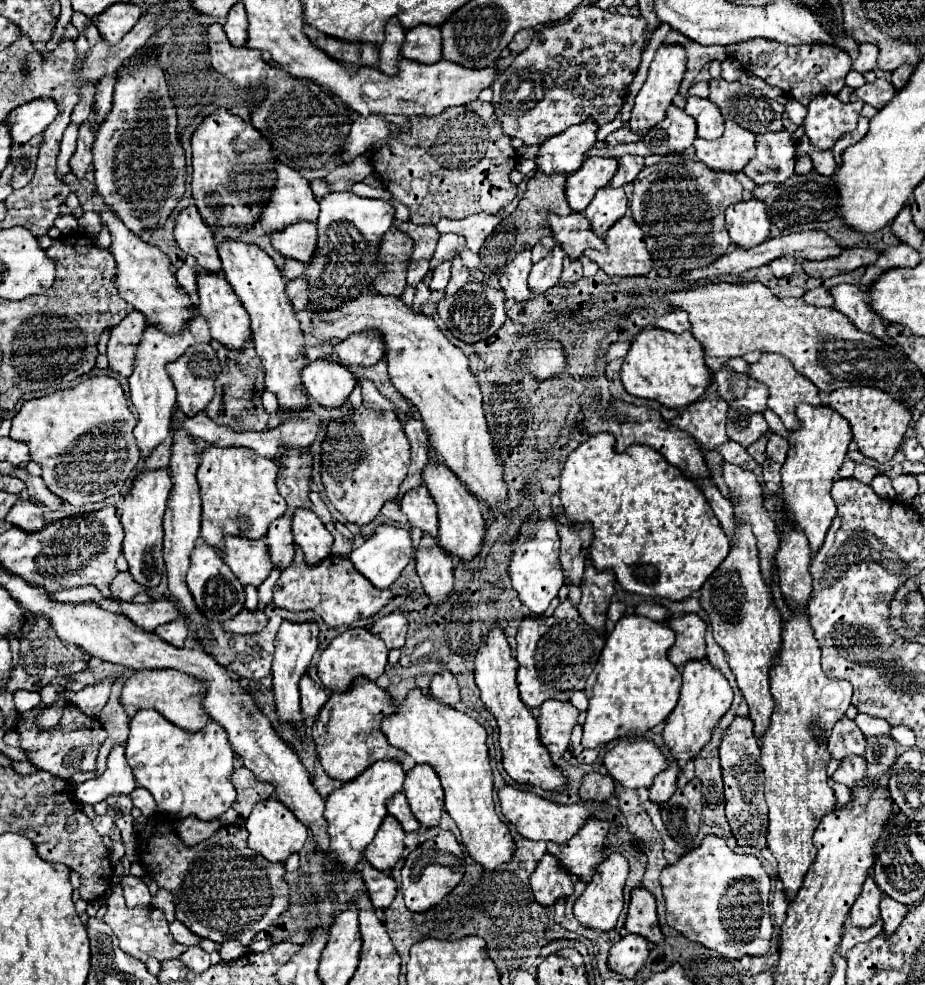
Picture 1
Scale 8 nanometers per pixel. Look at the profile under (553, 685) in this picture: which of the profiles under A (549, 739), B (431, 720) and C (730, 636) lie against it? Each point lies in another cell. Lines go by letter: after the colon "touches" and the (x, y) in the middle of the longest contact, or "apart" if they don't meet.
A: touches (554, 699)
B: apart
C: apart

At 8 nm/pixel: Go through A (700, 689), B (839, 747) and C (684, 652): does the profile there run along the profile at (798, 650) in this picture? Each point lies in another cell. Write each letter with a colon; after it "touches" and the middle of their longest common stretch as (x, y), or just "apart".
A: apart
B: touches (829, 736)
C: apart

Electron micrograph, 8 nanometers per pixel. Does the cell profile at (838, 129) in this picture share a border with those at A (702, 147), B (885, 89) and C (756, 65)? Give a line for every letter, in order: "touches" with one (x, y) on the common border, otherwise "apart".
A: apart
B: touches (857, 100)
C: touches (820, 93)

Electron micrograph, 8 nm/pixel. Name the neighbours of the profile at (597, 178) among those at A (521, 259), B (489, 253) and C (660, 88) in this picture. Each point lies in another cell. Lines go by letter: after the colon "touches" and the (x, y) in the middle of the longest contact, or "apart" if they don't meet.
A: apart
B: touches (566, 196)
C: apart

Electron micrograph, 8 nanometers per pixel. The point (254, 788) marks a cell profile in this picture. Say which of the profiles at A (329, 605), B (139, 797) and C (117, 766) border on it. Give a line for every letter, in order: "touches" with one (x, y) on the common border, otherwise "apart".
A: apart
B: apart
C: apart

